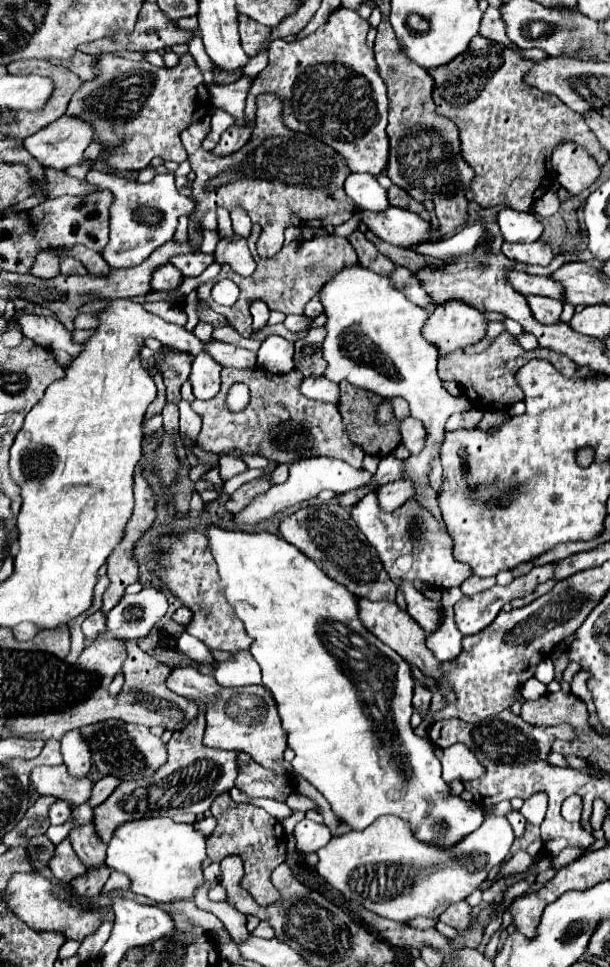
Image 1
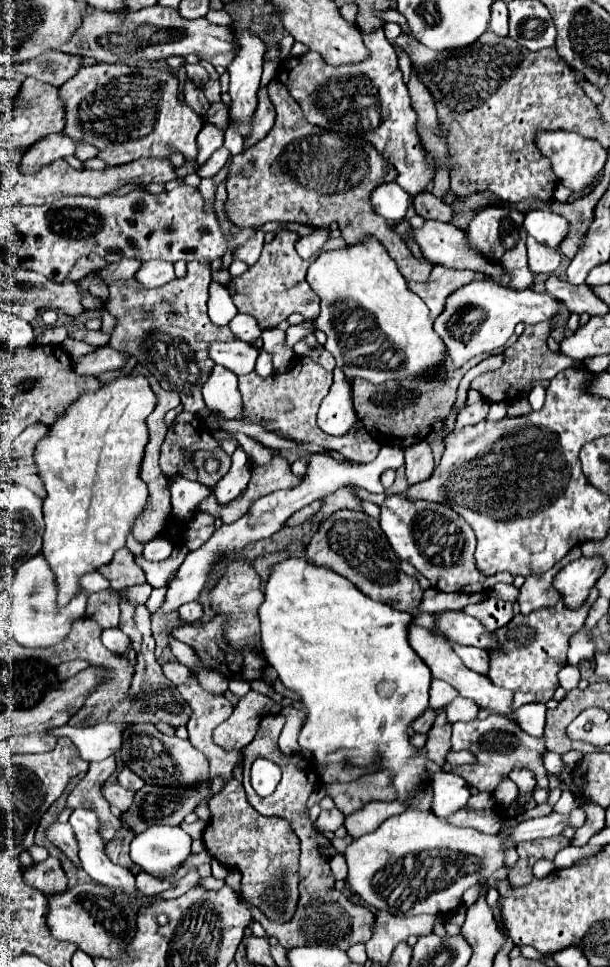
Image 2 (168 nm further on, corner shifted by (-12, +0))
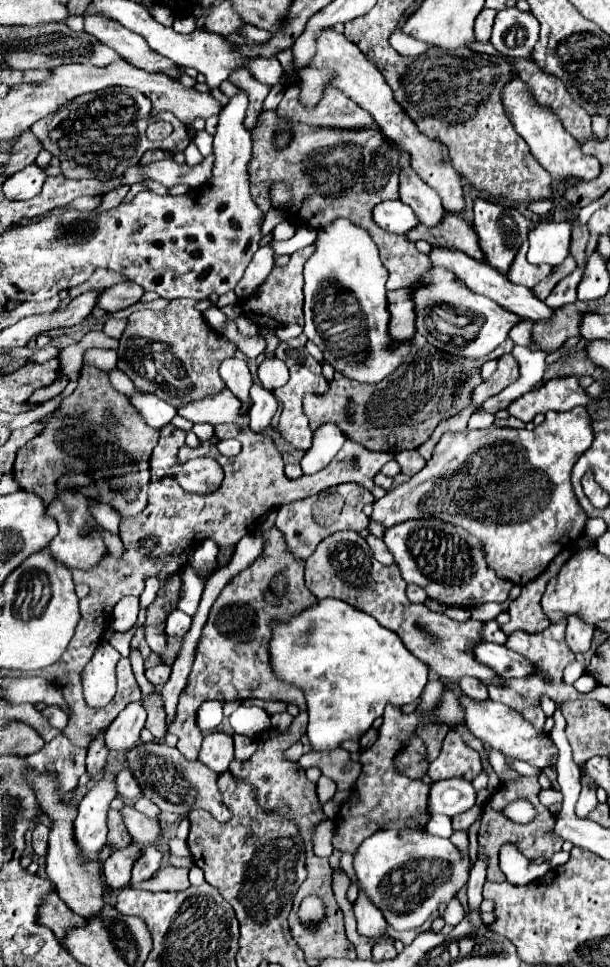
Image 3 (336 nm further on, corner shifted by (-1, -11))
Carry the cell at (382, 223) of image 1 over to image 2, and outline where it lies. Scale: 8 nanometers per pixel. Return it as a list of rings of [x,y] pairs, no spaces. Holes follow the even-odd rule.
[[[425,221],[421,227],[411,227],[411,237],[413,241],[421,247],[423,257],[427,261],[433,263],[441,263],[445,267],[455,267],[455,269],[471,269],[471,271],[481,271],[491,275],[495,281],[501,281],[503,285],[509,283],[509,277],[505,275],[505,271],[501,271],[501,265],[491,263],[489,259],[485,259],[479,251],[475,251],[473,247],[467,245],[467,237],[461,229],[457,229],[451,223],[441,223],[441,221]]]

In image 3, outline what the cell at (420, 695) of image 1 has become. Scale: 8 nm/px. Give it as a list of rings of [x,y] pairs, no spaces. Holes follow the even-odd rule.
[[[412,738],[408,748],[404,748],[396,756],[396,768],[398,772],[410,776],[410,778],[424,778],[428,770],[428,758],[426,758],[426,746],[420,738]]]

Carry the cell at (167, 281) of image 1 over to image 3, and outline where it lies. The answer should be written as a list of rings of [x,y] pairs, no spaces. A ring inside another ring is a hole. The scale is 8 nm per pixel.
[[[120,282],[108,290],[104,290],[100,296],[98,296],[98,302],[96,306],[102,308],[104,312],[118,312],[118,310],[124,310],[132,304],[136,304],[140,300],[140,296],[144,294],[144,290],[134,284],[134,282]]]

